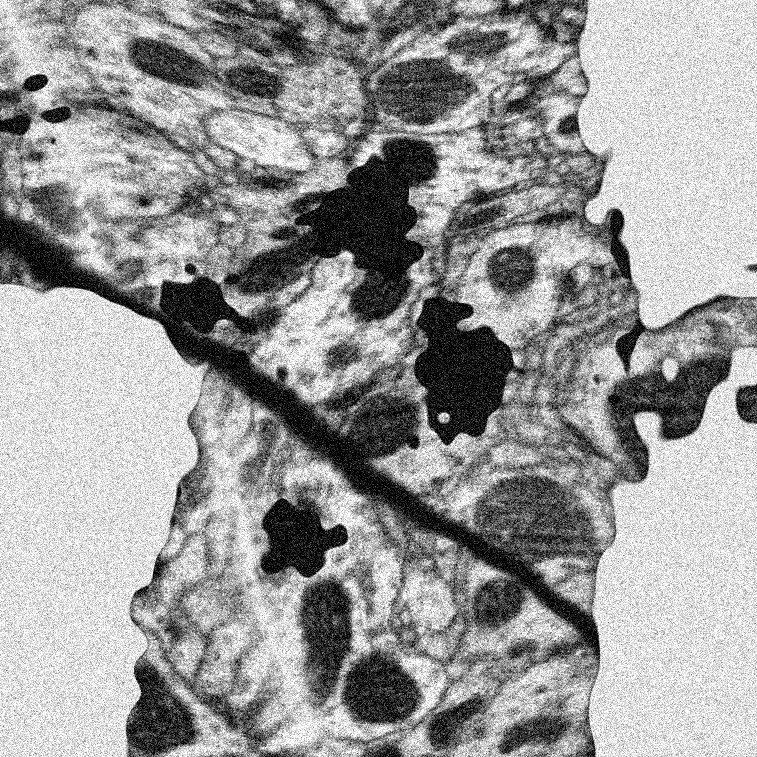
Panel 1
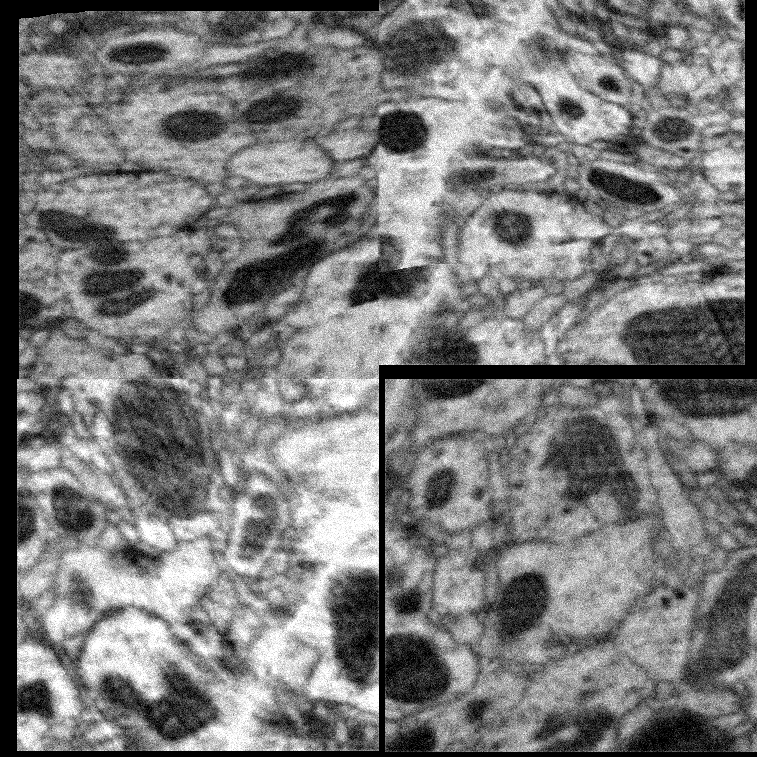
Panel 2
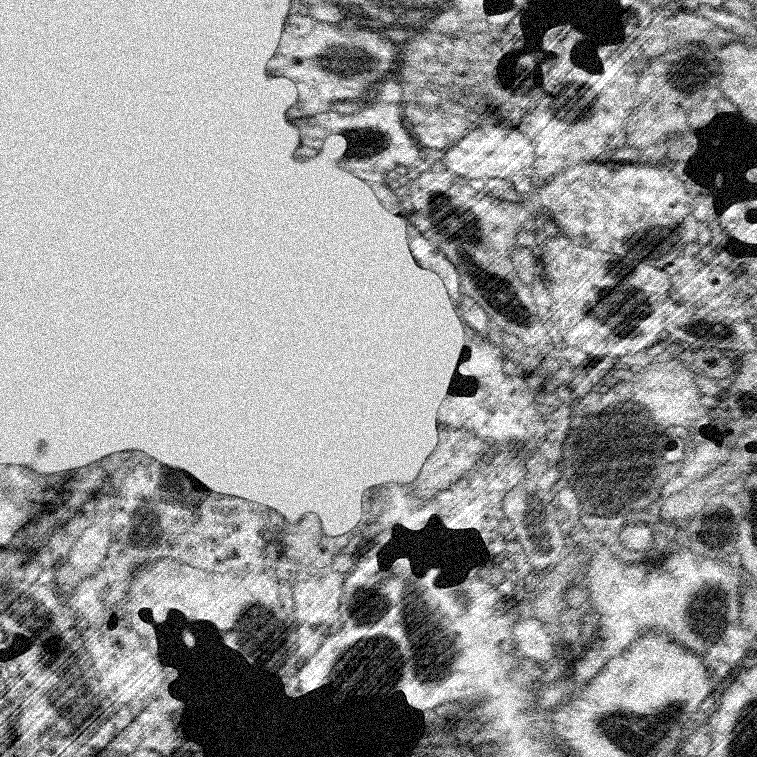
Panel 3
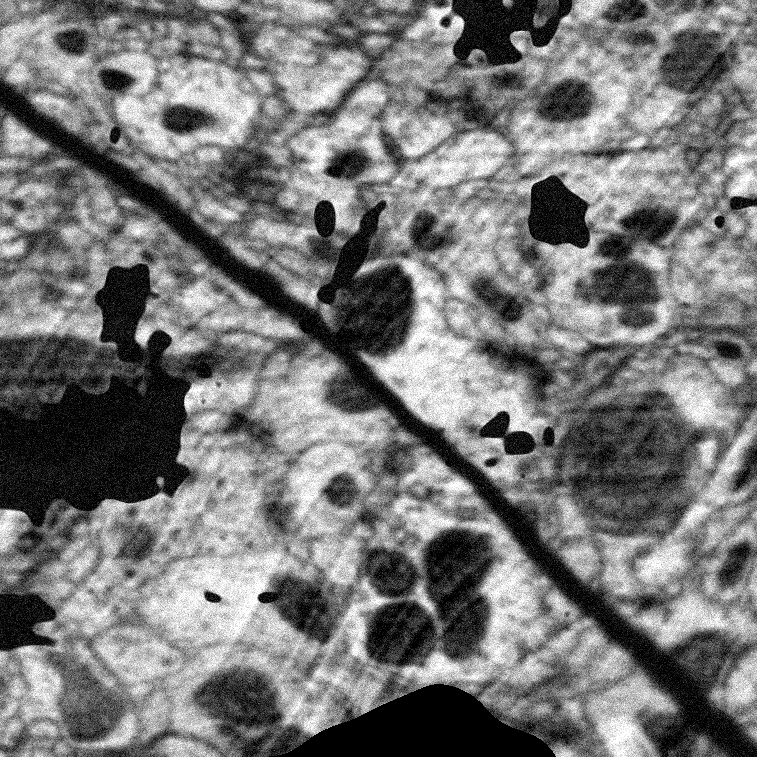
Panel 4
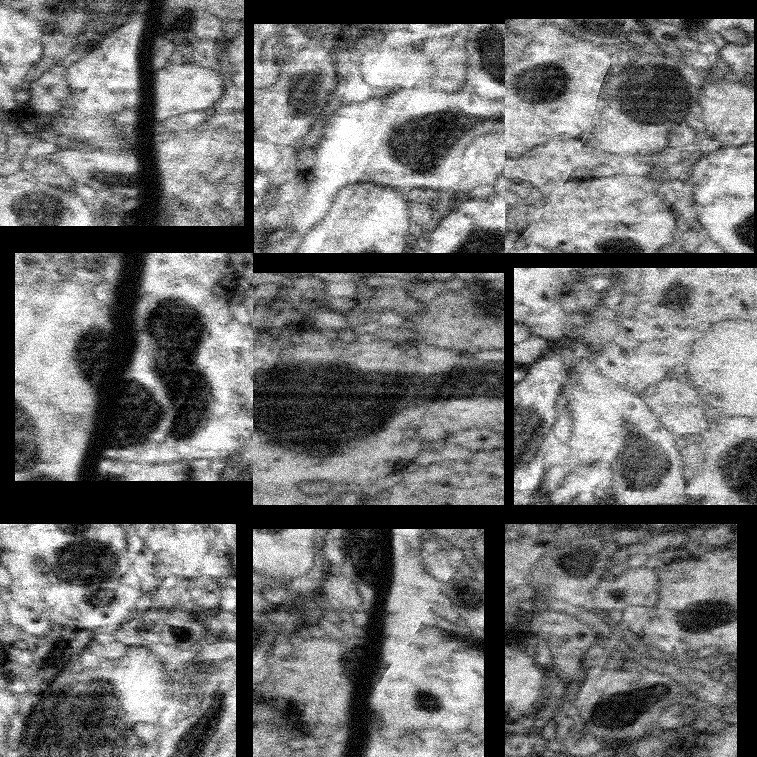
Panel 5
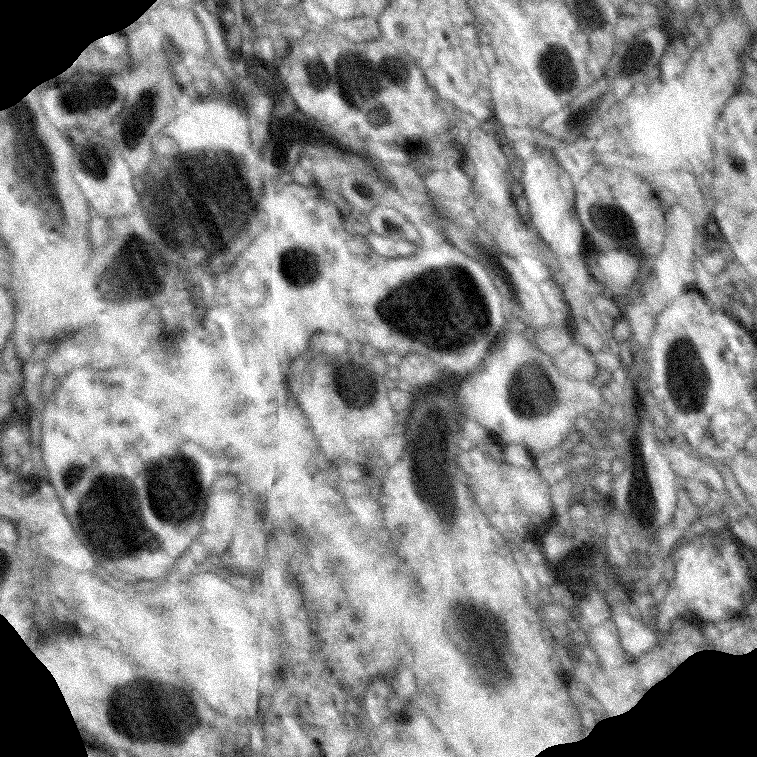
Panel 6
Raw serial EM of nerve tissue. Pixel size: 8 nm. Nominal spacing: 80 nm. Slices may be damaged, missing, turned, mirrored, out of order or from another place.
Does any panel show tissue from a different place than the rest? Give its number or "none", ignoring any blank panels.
none

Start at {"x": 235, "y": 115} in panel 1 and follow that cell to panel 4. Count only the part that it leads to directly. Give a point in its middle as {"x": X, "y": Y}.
{"x": 468, "y": 156}

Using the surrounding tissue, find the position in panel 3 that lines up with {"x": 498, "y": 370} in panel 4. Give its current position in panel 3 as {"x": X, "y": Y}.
{"x": 513, "y": 380}

